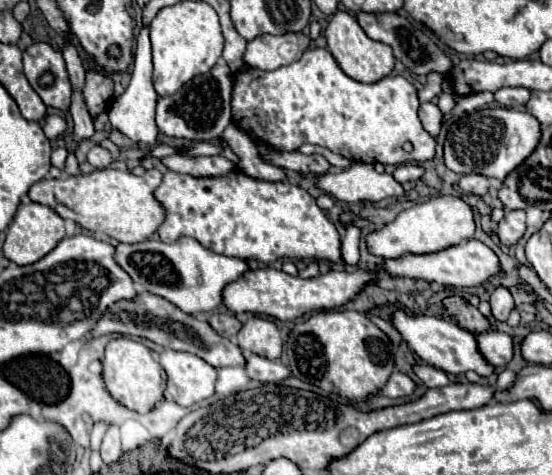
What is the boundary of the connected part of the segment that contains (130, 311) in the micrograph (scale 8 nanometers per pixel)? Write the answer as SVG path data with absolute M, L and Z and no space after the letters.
M140 293L138 297L134 297L130 301L114 303L104 313L102 321L98 321L98 325L94 327L94 337L106 335L106 333L144 337L166 349L192 353L192 355L204 359L206 363L210 363L212 367L226 367L226 365L242 367L244 365L244 355L242 355L240 347L230 343L226 337L218 335L206 321L198 321L196 317L182 313L180 309L174 309L174 305L170 305L168 301L162 301L162 297L154 297L154 295L146 295L146 293Z

